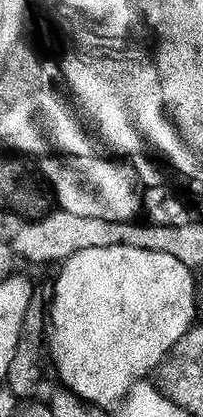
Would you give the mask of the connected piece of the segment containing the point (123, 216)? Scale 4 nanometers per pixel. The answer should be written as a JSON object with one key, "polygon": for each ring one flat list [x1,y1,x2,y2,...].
{"polygon":[[53,154,40,158,38,163,38,174,41,176,42,182,49,188,53,199,53,194,55,194,55,199,59,202,56,203,58,210,65,213,77,213,77,217,101,217,101,221,121,221,122,223,134,220,140,214,141,195,138,190,135,192,137,179,133,174,133,167,130,162,98,155]]}

